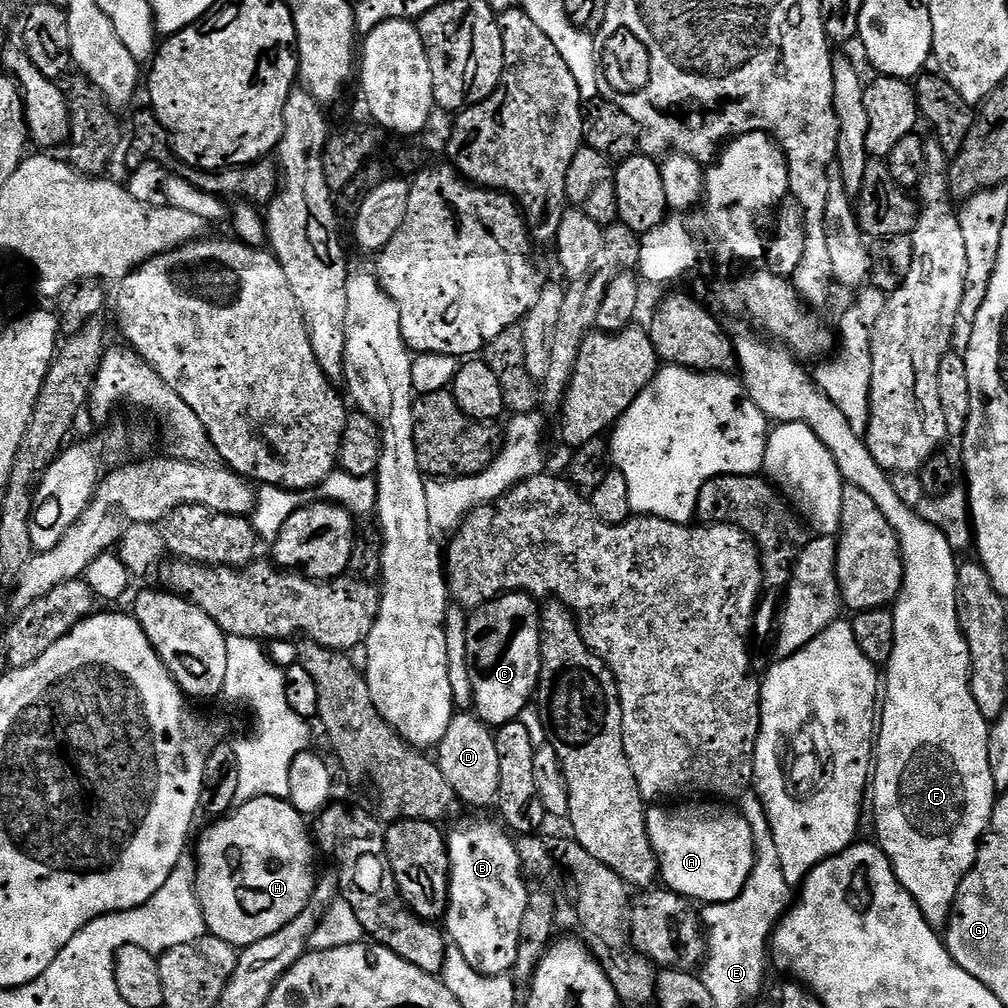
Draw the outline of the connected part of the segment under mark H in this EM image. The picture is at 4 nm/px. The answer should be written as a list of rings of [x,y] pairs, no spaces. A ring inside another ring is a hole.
[[[276,796],[254,798],[250,802],[239,805],[231,814],[209,824],[212,825],[201,834],[200,841],[197,842],[196,849],[194,849],[196,858],[196,893],[202,906],[204,927],[211,935],[222,938],[222,942],[230,942],[237,950],[243,950],[249,948],[254,942],[262,942],[262,938],[270,938],[270,934],[278,934],[278,930],[282,930],[282,926],[286,926],[294,918],[298,918],[298,914],[302,914],[304,909],[308,907],[312,891],[316,888],[318,879],[318,871],[316,872],[316,856],[318,857],[318,852],[314,847],[309,825],[308,828],[304,825],[307,824],[305,817],[301,816],[299,810],[288,800],[279,800]]]

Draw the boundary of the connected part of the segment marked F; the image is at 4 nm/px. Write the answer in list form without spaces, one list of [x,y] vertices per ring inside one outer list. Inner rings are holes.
[[[760,334],[752,335],[756,336],[739,337],[737,335],[734,343],[736,346],[738,376],[744,388],[748,391],[748,397],[754,402],[754,406],[758,406],[758,410],[762,410],[762,414],[768,417],[769,421],[776,424],[805,424],[810,426],[810,430],[814,430],[814,434],[818,434],[818,438],[826,446],[826,450],[830,450],[844,483],[858,486],[860,490],[870,494],[870,499],[876,503],[878,510],[882,510],[882,514],[886,514],[886,522],[890,522],[890,526],[894,526],[894,530],[898,534],[900,553],[904,559],[904,585],[900,595],[896,597],[894,611],[892,612],[894,618],[894,654],[886,665],[888,680],[886,676],[886,687],[882,692],[882,711],[878,716],[878,735],[874,741],[874,775],[870,780],[870,808],[872,804],[872,812],[876,815],[877,838],[875,837],[875,839],[878,841],[879,848],[890,858],[898,882],[902,882],[902,886],[910,894],[910,898],[914,898],[914,902],[918,902],[918,906],[922,910],[922,918],[926,918],[926,922],[930,922],[932,928],[940,930],[947,925],[948,915],[952,912],[952,903],[956,901],[958,886],[962,882],[962,878],[966,878],[968,871],[976,865],[976,855],[980,849],[980,841],[983,840],[985,832],[988,831],[988,822],[992,819],[992,811],[998,799],[994,778],[990,778],[990,754],[988,753],[990,722],[982,714],[982,710],[978,710],[978,702],[974,702],[970,650],[966,646],[966,638],[960,632],[960,623],[956,617],[958,556],[957,553],[952,551],[950,542],[946,542],[946,534],[942,534],[942,530],[938,530],[938,526],[930,526],[930,522],[926,522],[926,518],[918,515],[915,508],[911,508],[898,498],[898,493],[892,485],[893,477],[885,472],[882,466],[878,466],[878,462],[874,462],[874,458],[868,449],[867,439],[854,434],[854,429],[850,427],[850,422],[846,422],[842,410],[838,410],[838,406],[834,406],[834,402],[830,402],[830,398],[826,398],[826,394],[817,388],[813,373],[809,369],[807,372],[804,369],[807,367],[779,343],[769,342]]]

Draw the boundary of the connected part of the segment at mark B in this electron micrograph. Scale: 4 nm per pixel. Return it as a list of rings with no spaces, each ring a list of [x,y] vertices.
[[[472,820],[469,824],[454,829],[452,833],[450,831],[447,833],[450,874],[448,911],[442,917],[442,927],[449,941],[462,950],[466,962],[475,971],[484,976],[508,976],[516,967],[520,941],[518,930],[522,930],[522,913],[526,911],[530,888],[529,885],[524,885],[526,873],[520,867],[516,840],[503,827],[496,828],[497,821],[493,820]]]

